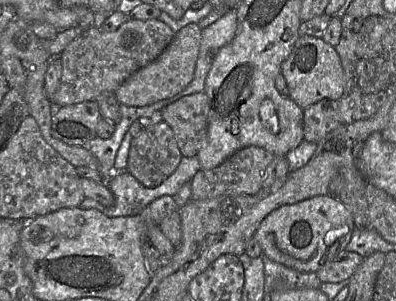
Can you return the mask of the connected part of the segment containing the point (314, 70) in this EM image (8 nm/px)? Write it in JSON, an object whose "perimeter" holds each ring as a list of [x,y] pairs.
{"perimeter":[[[300,35],[280,72],[287,83],[288,97],[303,110],[322,99],[339,100],[346,95],[346,77],[339,55],[322,38]]]}

